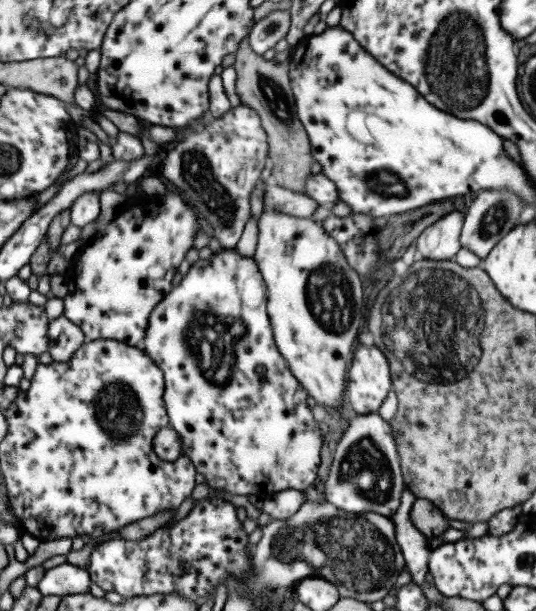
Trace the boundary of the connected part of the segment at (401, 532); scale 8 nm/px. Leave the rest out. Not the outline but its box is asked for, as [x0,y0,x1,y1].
[390,486,429,585]

